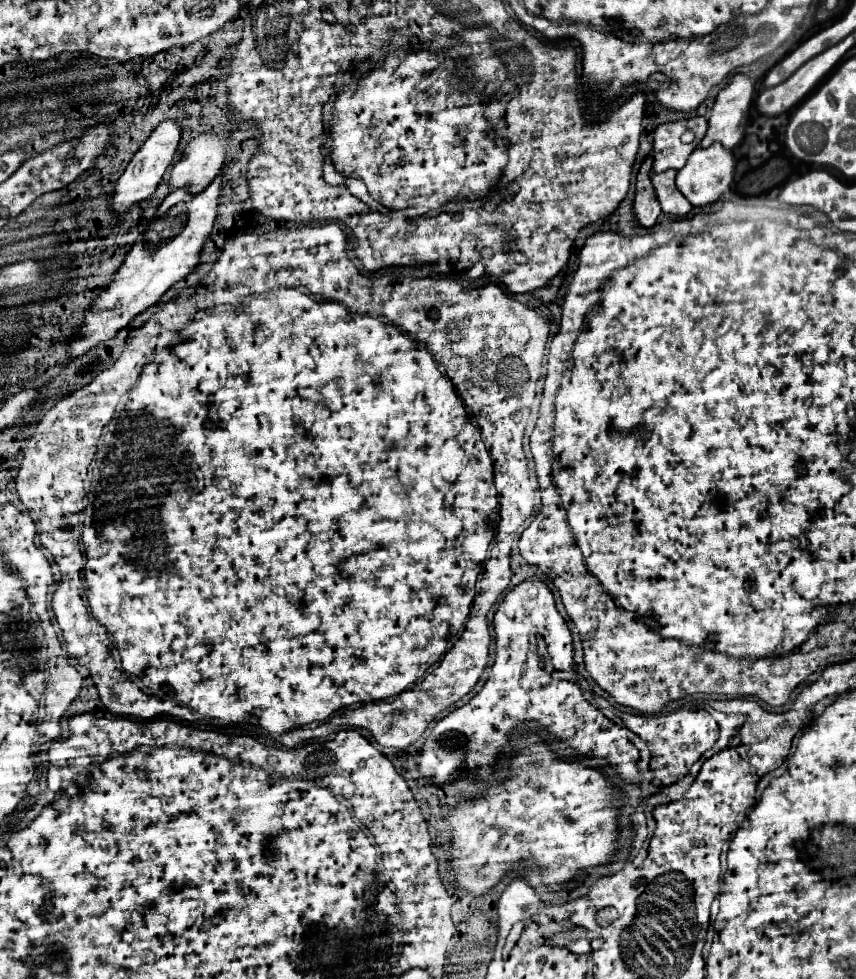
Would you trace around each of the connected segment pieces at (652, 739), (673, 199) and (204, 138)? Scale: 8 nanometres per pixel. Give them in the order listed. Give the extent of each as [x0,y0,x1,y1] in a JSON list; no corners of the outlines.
[[626,704,720,796],[652,170,692,216],[170,134,226,194]]

